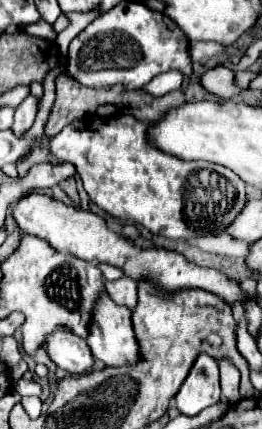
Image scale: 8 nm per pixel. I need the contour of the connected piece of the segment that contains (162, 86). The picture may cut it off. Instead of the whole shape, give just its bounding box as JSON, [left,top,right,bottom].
[143,69,185,97]

